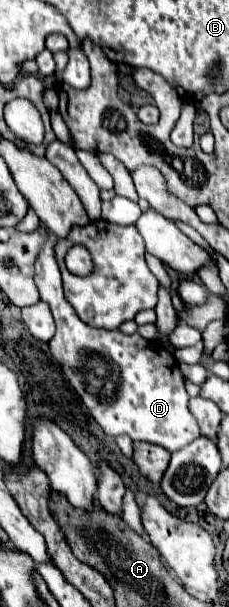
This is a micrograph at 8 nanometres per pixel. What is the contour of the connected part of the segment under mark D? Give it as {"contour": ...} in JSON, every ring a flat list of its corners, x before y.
{"contour":[[42,225,42,229,46,231,46,243,38,251,34,281,40,289,42,301,46,301,50,305,54,321,56,321,56,335,50,341,50,353,60,363,66,379,70,381,74,391,80,395,80,399,88,407,90,415,104,429,104,433,108,433,112,437,126,433,126,435,130,435,132,441,154,443,154,445,168,449,170,453,192,443,196,437,200,437,200,429,198,429,194,415,188,409,190,397,184,389,184,377,180,375,178,361,166,351,164,345,160,345,156,341,146,341,138,333,126,335,118,329,116,331,102,331,102,329,90,327,84,321,80,321,74,307,70,307,70,303,64,297,62,277,60,277,60,269,58,269,56,255,54,255,54,245,56,245,58,237,52,231,48,231,44,225]]}

